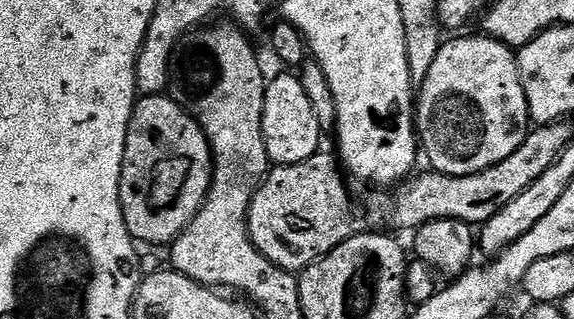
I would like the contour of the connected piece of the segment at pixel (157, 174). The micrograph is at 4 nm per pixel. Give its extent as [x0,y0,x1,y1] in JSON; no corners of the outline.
[120,95,214,245]

